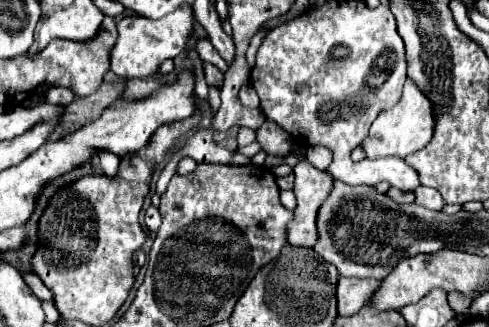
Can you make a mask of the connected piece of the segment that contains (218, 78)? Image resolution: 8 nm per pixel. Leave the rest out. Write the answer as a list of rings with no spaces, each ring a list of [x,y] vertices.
[[[202,63],[204,73],[206,73],[206,83],[208,85],[222,85],[222,71],[218,67],[212,67],[212,63]]]

